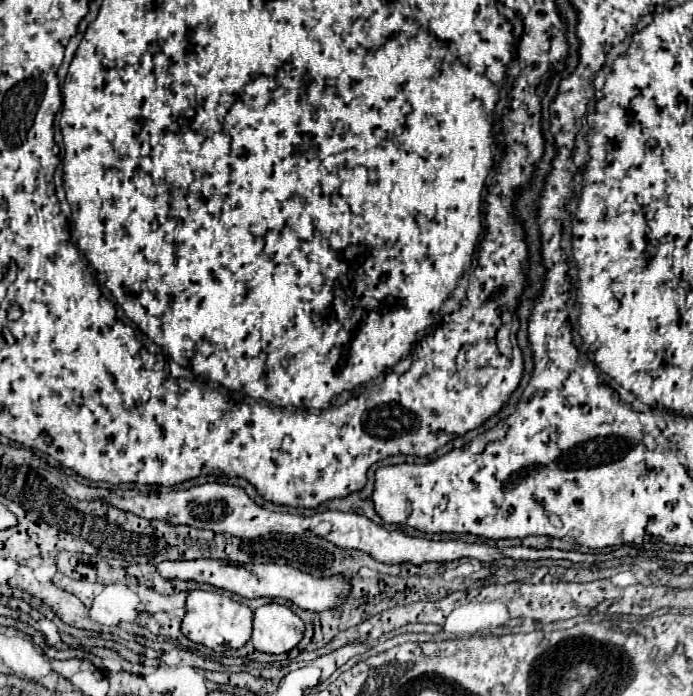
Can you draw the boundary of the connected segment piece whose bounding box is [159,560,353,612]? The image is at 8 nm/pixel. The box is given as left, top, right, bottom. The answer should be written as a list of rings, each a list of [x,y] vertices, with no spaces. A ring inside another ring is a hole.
[[[179,560],[179,562],[163,562],[159,564],[159,572],[163,578],[179,578],[179,580],[195,580],[203,584],[211,584],[215,588],[223,588],[229,592],[235,592],[243,598],[285,598],[291,600],[295,606],[309,610],[309,612],[323,612],[325,608],[337,608],[341,606],[347,596],[351,594],[353,586],[345,576],[333,574],[333,576],[313,576],[307,572],[301,572],[293,566],[279,566],[279,564],[227,564],[223,560]]]

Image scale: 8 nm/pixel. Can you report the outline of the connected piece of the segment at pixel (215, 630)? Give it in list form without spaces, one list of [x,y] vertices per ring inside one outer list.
[[[191,590],[187,594],[187,612],[181,622],[181,632],[197,644],[203,644],[211,650],[217,646],[227,646],[227,648],[241,648],[249,642],[253,630],[253,612],[251,608],[231,600],[225,594],[217,592],[207,592],[207,590]]]

